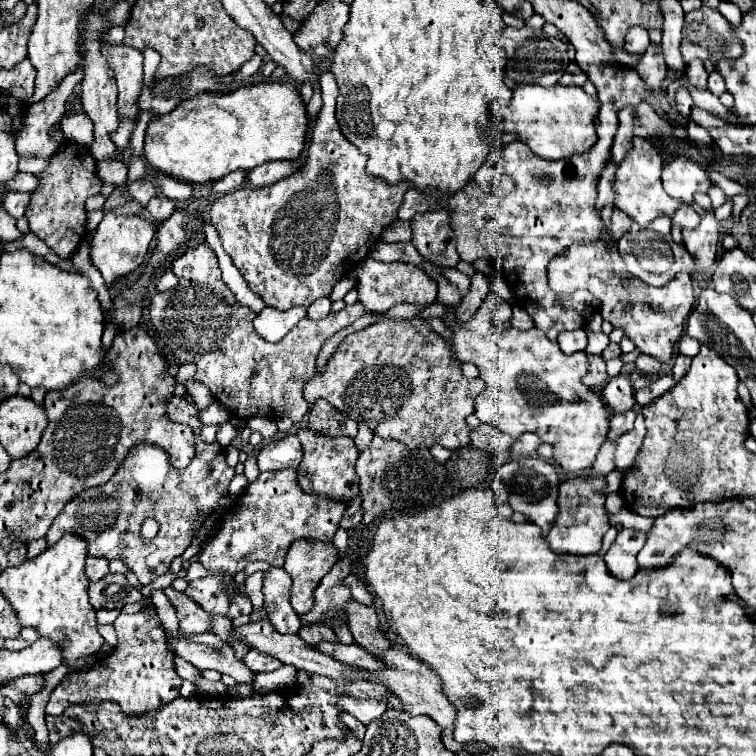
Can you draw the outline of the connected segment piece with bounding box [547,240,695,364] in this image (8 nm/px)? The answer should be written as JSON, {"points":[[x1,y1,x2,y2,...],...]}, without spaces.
{"points":[[603,240,591,244,575,244,567,254,559,254,547,266,549,288,561,296,585,288,601,302,601,316,615,328,623,328,635,346,659,362,667,364,673,358,673,346,683,334,683,324,695,304,695,288,691,282,669,282,663,288,651,288,639,278,631,276,619,254,617,244,609,250]]}

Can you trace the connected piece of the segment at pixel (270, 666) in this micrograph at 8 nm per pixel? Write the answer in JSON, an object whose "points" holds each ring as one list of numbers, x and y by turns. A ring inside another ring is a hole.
{"points":[[249,650,247,656,243,658,243,662,253,672,273,672,273,670,277,670,281,666,281,662,277,658,267,656,267,654,259,654,255,650]]}

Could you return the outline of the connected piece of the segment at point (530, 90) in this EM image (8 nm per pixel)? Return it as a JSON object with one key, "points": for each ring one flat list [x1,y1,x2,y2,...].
{"points":[[517,84,509,102,493,104,491,122,497,126,497,130,515,134,521,142,527,142,537,156,545,160,559,160,573,154,583,154,597,142,593,126,597,110,597,98,587,96,577,86]]}

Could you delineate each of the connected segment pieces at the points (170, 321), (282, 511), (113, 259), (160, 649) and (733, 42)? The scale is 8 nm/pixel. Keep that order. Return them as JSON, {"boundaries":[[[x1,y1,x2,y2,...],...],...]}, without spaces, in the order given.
{"boundaries":[[[207,242,175,258,171,270,177,274,179,286,151,296,151,322,175,360,181,364,197,364,195,378,209,386,213,398,221,406,243,420,263,416,273,420,291,418,295,424,301,422,309,412,309,402,303,398,303,382,315,372,315,358,321,346,333,334,367,314,367,310,355,302,341,312,331,312,323,320,303,318,283,340,273,344,255,332,255,312,237,304,233,292,221,280,217,254]],[[293,468,261,472,259,478,247,486,243,496,239,496,231,504,231,508,223,514,219,532,197,556,199,562,209,570,213,570,215,574,189,582,185,594,191,596,203,610,223,616,227,612,227,602,229,602,229,598,223,592,223,580,221,580,223,572,237,574,245,570,249,562,255,560,265,560,271,566,283,566,287,550,299,538,331,542,339,528,345,508,347,502,331,502,331,498,323,498,321,494,305,492,299,486]],[[107,212,103,216,91,240,91,260,103,274,107,286,111,286,113,280,117,280,119,276,129,274,143,264,153,236,155,236,155,226,141,216,119,216,115,212]],[[155,606,135,614,121,614,113,622,118,644,111,654,99,658,93,668,69,674,53,692,47,702,47,714,63,714,71,704,79,704,85,710,97,710,95,702,117,702,127,716,141,716,163,708,179,696,183,678,175,672,175,654,167,650,167,636,161,628]],[[699,8,685,14,681,54,685,62,693,58,737,58,743,52,741,42,731,34,727,20,711,8]]]}

